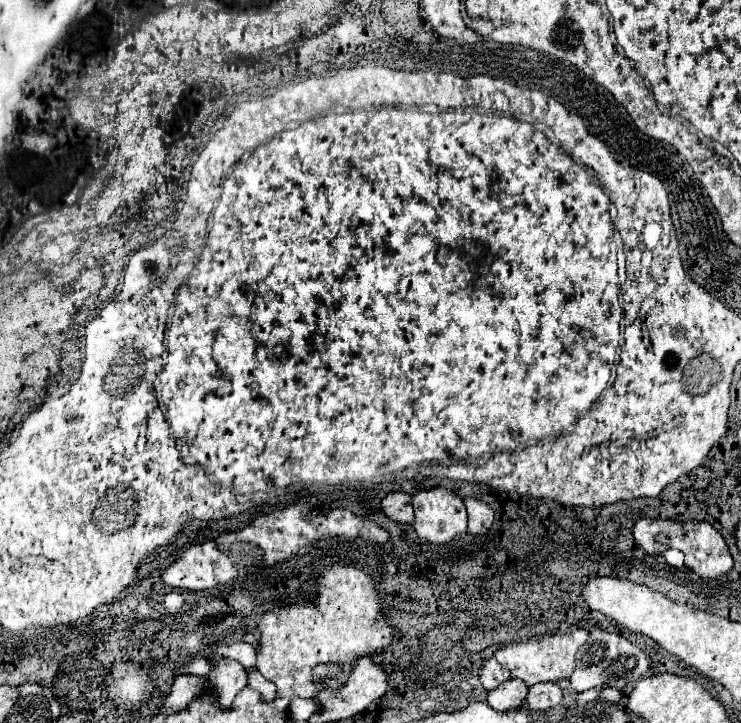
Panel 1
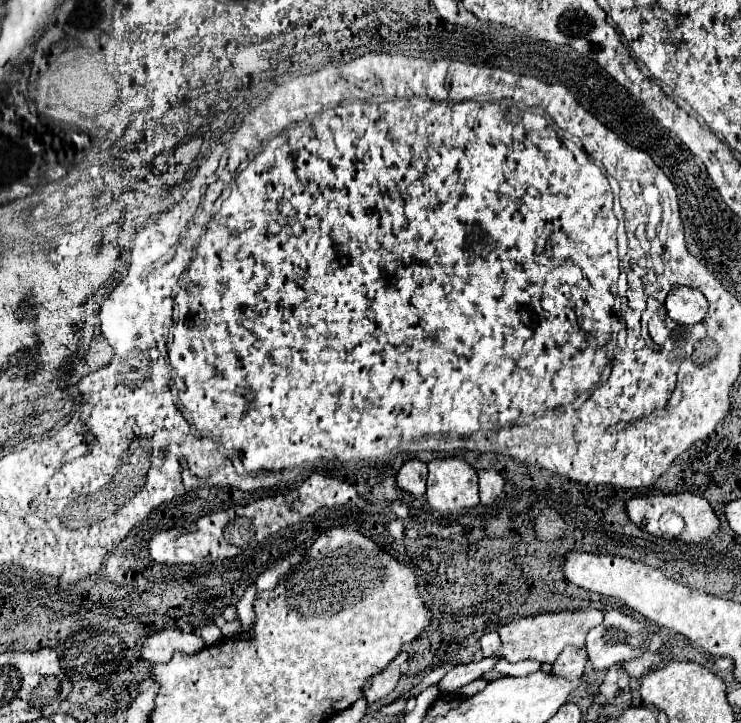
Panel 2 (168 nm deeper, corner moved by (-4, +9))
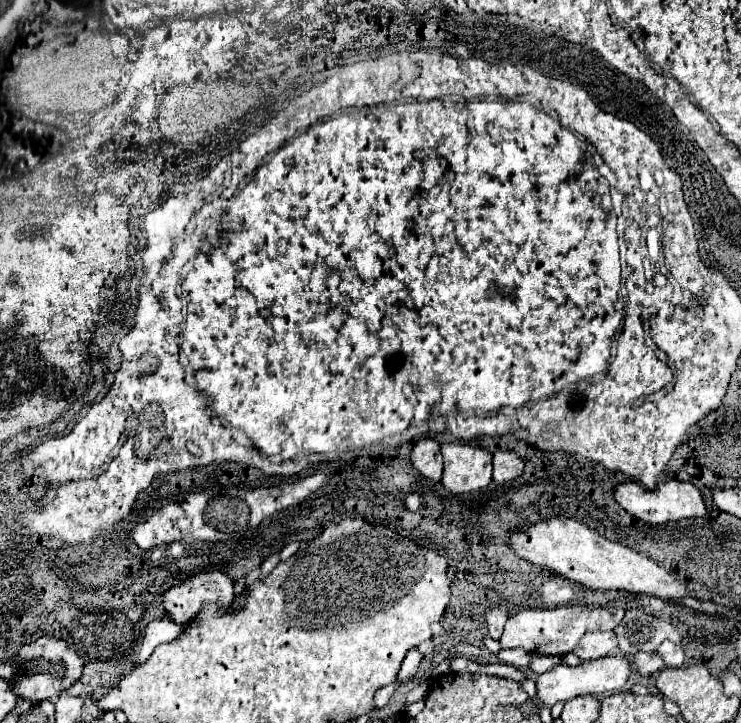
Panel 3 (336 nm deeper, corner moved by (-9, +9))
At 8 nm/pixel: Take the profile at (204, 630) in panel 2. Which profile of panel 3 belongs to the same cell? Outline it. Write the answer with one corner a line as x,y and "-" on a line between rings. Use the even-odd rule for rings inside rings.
201,571
165,591
161,603
175,623
185,625
207,603
219,601
227,609
233,597
233,579
225,571

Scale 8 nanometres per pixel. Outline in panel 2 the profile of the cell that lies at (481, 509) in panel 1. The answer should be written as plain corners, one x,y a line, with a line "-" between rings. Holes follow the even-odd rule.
480,471
478,481
480,481
480,505
486,507
486,505
494,503
496,497
502,493
504,479
496,471

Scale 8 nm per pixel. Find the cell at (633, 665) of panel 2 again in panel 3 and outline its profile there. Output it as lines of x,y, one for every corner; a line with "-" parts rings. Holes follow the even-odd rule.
665,641
665,643
659,647
659,653
663,655
667,667
681,667
681,665
683,665
685,653
683,653
683,647
681,647
681,645
671,643
671,641

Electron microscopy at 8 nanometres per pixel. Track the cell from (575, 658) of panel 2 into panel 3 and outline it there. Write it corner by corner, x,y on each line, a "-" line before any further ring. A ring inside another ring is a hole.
599,631
599,633
587,633
581,637
577,647
573,649
577,657
583,661
595,659
595,657
607,657
617,653
617,637
613,631

